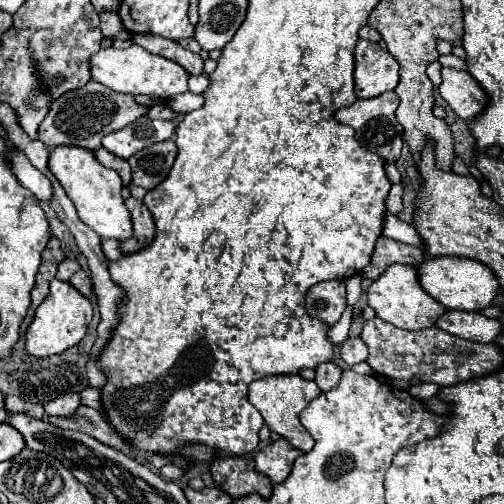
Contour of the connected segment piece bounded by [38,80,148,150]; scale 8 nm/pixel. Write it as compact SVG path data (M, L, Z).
M90 80L84 88L66 92L60 98L56 98L56 102L52 102L48 116L40 124L38 138L48 148L54 148L60 144L74 144L74 146L96 150L102 146L100 142L106 134L128 126L130 122L134 122L136 118L140 118L144 114L148 114L148 106L138 104L134 100L134 96L118 94L118 92L106 88L104 84Z

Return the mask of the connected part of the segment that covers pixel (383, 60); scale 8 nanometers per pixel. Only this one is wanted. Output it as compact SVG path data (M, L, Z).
M358 40L354 84L358 98L376 98L398 84L398 62L384 48L374 42Z

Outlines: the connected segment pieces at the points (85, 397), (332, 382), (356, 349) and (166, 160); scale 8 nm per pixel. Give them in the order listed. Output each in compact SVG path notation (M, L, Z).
M86 387L80 392L81 404L92 407L103 413L100 389L95 387Z
M326 362L320 368L316 368L316 378L314 380L318 382L318 388L322 392L328 392L328 390L332 390L340 384L340 378L342 378L340 366L336 366L334 362Z
M348 336L346 342L340 346L340 356L348 366L354 366L354 364L360 364L368 358L368 348L360 340L360 336L356 336L356 338Z
M164 140L136 152L132 158L128 158L132 166L132 184L142 186L146 190L158 186L168 176L176 154L178 148L172 140Z

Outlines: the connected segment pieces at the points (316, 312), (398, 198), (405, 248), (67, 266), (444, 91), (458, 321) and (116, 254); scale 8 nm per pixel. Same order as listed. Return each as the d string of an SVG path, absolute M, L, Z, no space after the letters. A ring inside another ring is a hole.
M328 280L312 286L306 294L308 316L334 326L346 310L346 284L344 280Z
M394 184L388 192L388 198L386 198L386 212L398 214L400 210L402 210L402 186Z
M380 236L378 242L376 242L372 260L362 270L362 276L370 278L370 280L376 280L390 264L400 262L400 264L416 266L422 260L424 260L424 250L420 246L408 246L408 244L402 244L402 242L396 242L396 240Z
M64 260L60 266L58 266L58 272L56 272L56 278L58 280L70 280L70 276L74 276L76 272L80 270L80 264L76 260Z
M442 68L442 84L438 90L440 90L440 96L462 120L472 120L486 106L484 90L464 70Z
M448 310L436 320L436 328L472 342L494 342L502 330L502 324L482 316L480 312Z
M102 240L102 250L104 250L104 256L108 260L118 260L122 256L120 252L120 246L118 246L118 240Z

